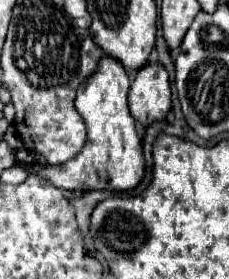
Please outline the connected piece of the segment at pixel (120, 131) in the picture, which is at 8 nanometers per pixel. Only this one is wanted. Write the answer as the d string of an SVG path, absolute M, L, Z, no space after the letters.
M102 55L98 61L98 69L80 83L76 95L76 111L86 121L86 147L78 157L64 163L62 167L50 165L26 165L18 163L26 173L36 175L44 181L54 183L60 189L112 189L112 191L128 191L134 189L144 175L144 157L140 135L136 129L136 121L130 115L128 107L128 89L130 89L130 73L118 59L110 55Z

